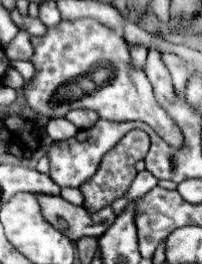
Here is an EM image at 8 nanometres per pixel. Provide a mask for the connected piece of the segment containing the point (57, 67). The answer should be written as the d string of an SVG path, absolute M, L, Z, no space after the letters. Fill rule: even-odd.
M91 18L61 22L55 28L49 28L45 36L33 38L35 54L31 62L35 64L35 78L25 84L25 96L33 110L47 118L63 118L71 108L91 108L105 120L125 122L141 120L149 124L169 146L183 148L183 136L173 118L157 104L151 84L141 70L131 68L127 42L107 26ZM89 74L89 94L81 98L63 98L61 90L75 86L79 78Z

